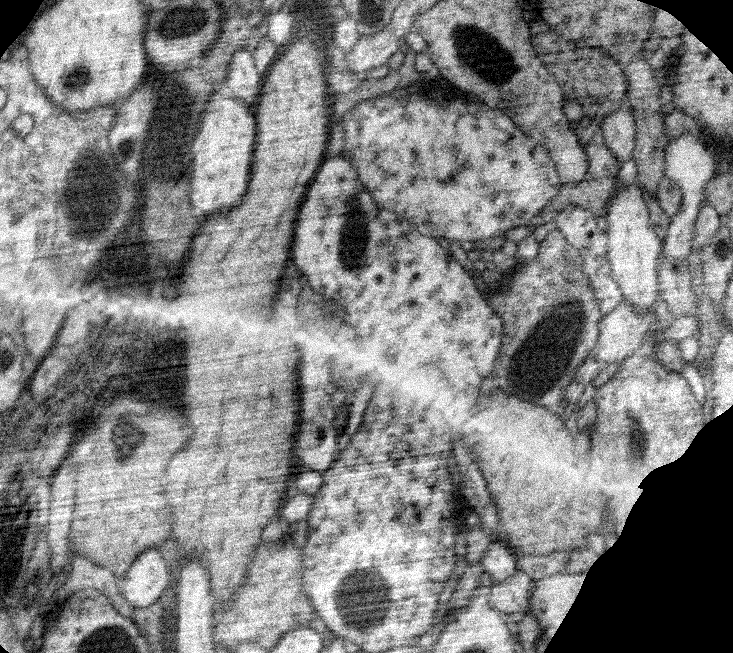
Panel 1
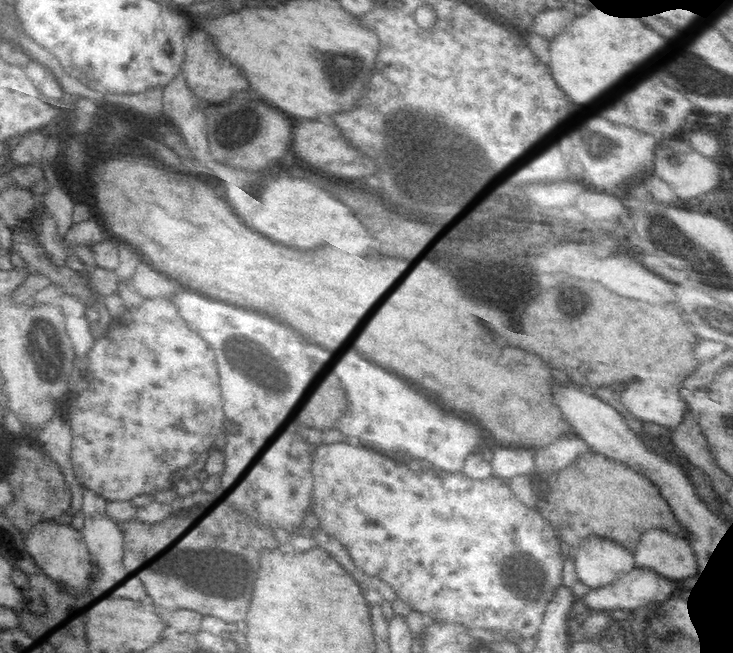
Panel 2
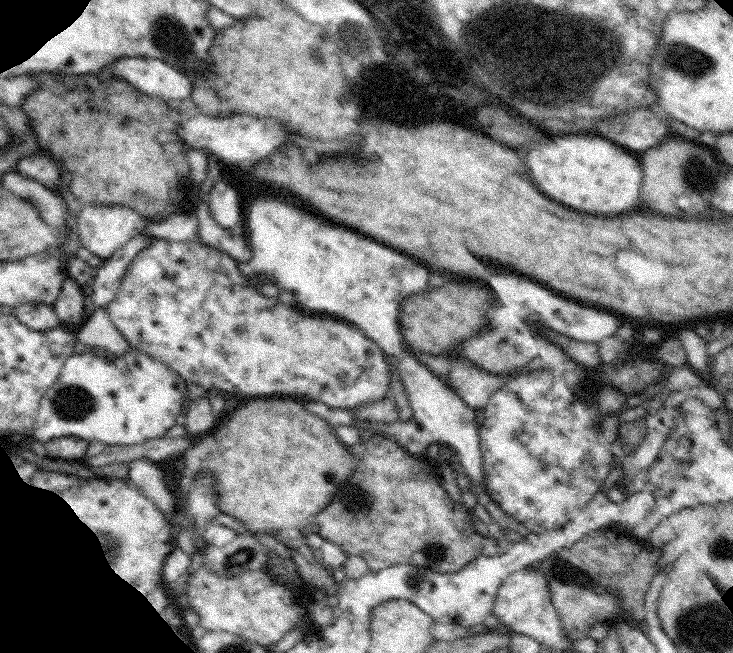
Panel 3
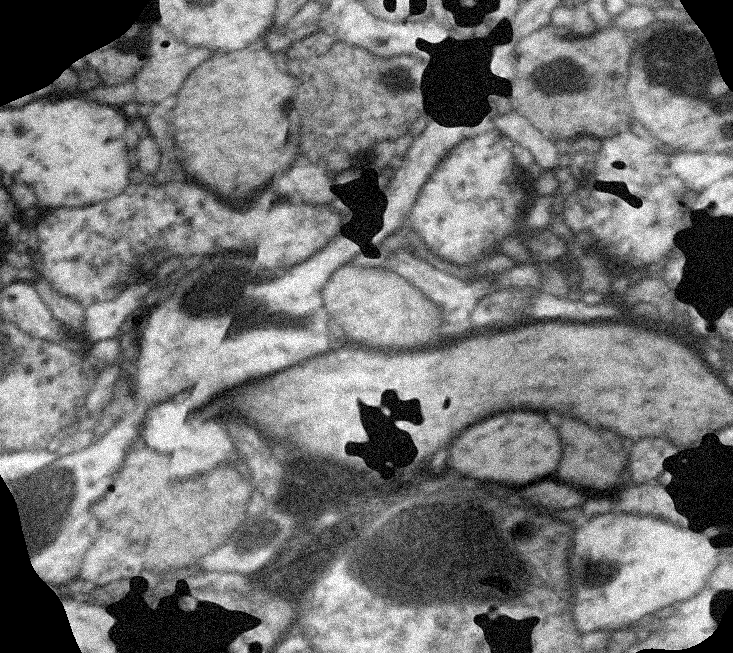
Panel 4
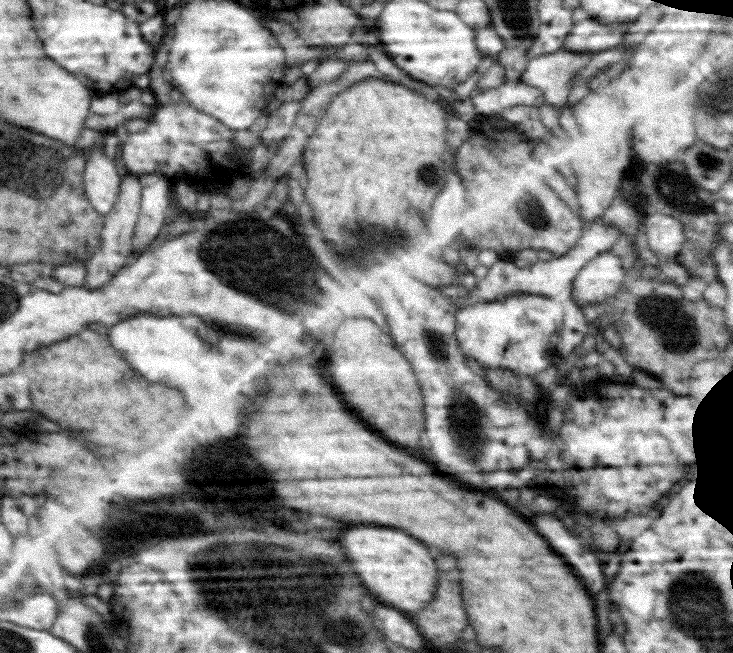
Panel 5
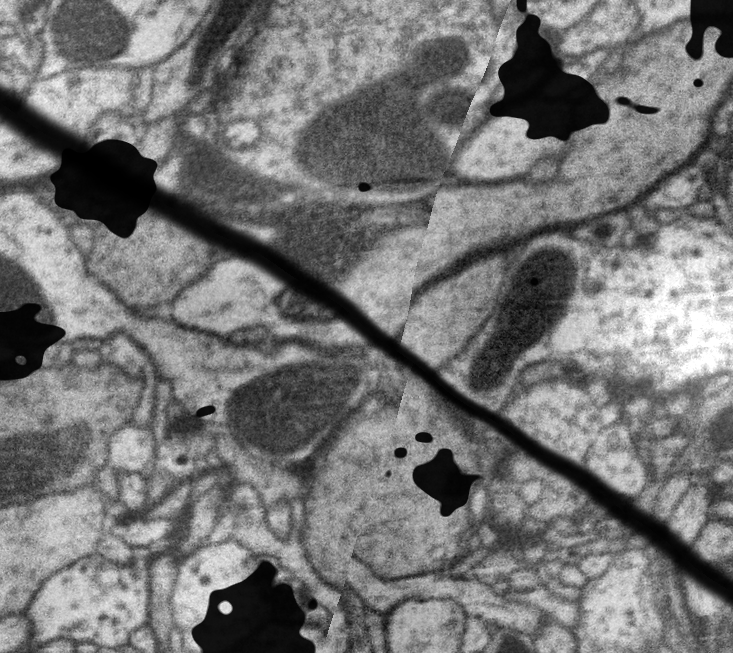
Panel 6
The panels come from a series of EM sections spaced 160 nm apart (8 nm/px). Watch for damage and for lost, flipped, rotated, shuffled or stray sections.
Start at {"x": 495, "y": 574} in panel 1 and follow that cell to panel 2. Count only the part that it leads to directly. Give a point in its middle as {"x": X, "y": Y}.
{"x": 399, "y": 638}

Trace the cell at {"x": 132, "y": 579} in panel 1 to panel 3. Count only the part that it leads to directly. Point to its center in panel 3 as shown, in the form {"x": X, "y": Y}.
{"x": 165, "y": 82}

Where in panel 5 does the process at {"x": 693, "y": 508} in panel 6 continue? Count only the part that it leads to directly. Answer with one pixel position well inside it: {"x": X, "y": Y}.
{"x": 665, "y": 233}

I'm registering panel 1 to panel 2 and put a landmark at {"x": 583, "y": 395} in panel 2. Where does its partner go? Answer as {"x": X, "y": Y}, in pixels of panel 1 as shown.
{"x": 185, "y": 530}

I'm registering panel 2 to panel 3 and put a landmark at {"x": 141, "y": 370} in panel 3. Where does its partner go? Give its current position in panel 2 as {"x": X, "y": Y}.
{"x": 469, "y": 635}

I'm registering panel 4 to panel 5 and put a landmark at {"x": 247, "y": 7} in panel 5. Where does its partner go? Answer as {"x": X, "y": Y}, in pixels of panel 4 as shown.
{"x": 53, "y": 101}

